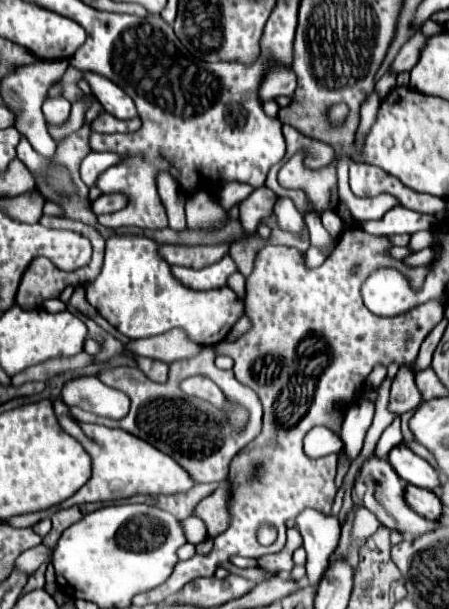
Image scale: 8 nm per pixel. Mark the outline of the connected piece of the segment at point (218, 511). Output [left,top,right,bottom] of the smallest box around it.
[194,481,232,538]

